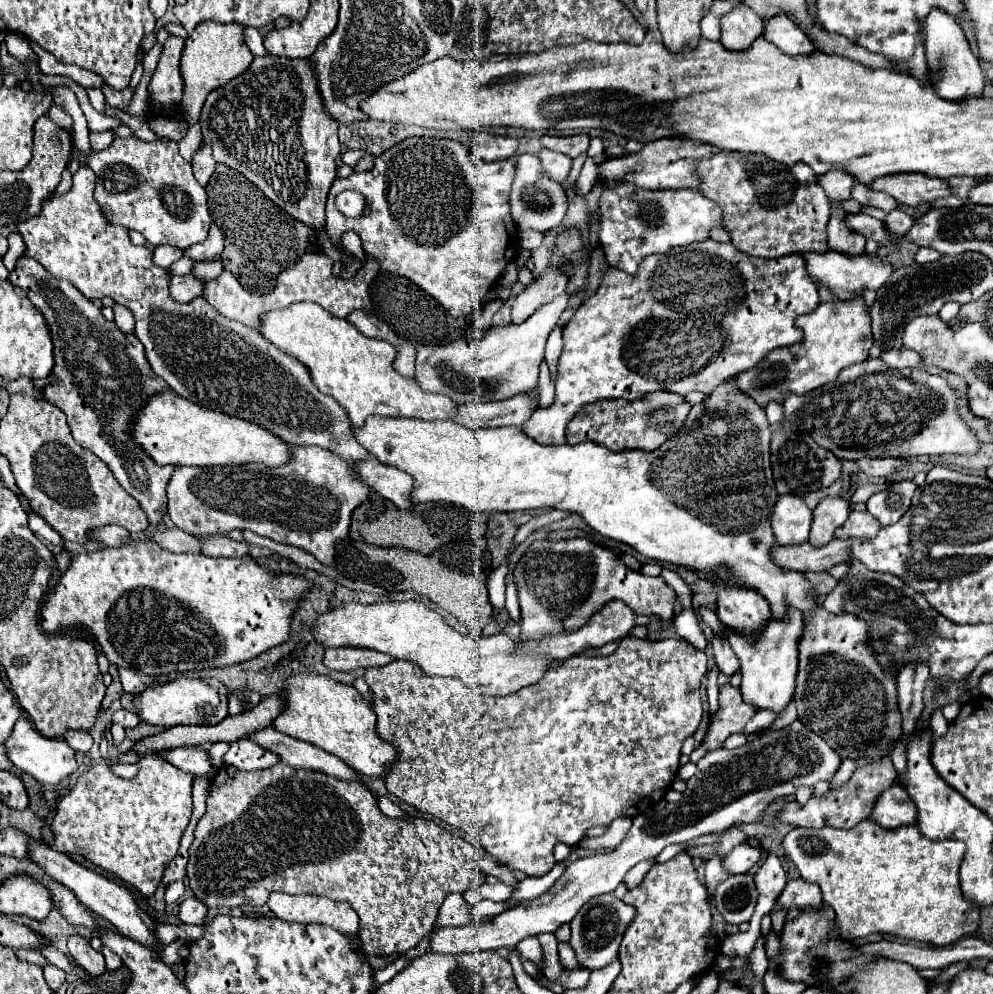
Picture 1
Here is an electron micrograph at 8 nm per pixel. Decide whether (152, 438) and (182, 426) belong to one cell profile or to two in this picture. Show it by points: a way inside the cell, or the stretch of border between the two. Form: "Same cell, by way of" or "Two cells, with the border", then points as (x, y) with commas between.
Same cell, by way of (167, 436)

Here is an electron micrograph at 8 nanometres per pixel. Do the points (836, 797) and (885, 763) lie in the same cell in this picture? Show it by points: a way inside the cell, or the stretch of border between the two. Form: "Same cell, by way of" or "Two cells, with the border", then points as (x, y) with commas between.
Same cell, by way of (855, 779)

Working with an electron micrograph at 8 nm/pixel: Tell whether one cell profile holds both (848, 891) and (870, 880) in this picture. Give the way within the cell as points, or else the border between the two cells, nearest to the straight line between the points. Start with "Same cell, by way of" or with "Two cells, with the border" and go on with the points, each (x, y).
Same cell, by way of (857, 879)

